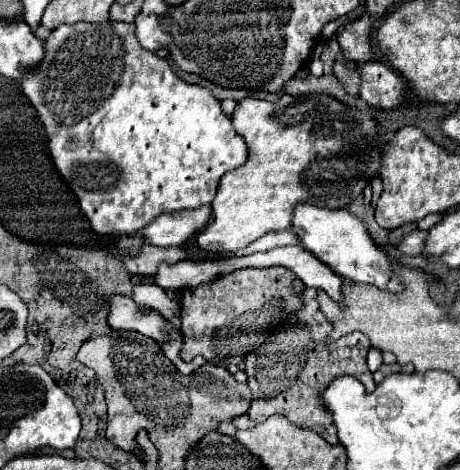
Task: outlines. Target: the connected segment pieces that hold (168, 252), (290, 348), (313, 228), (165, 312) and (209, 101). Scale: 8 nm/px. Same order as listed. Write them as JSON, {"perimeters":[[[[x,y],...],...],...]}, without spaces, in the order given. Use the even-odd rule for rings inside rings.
{"perimeters":[[[[146,244],[140,248],[138,254],[134,256],[122,256],[122,264],[130,274],[142,274],[142,276],[154,276],[156,268],[160,262],[166,264],[176,264],[186,258],[184,248],[154,248]]],[[[316,288],[302,290],[302,308],[300,310],[296,310],[296,318],[298,318],[296,324],[284,324],[284,326],[276,328],[260,348],[246,354],[246,358],[244,358],[244,372],[248,374],[246,384],[252,390],[252,402],[248,408],[248,416],[254,422],[264,422],[266,418],[270,418],[274,414],[280,414],[280,416],[286,416],[298,428],[310,428],[310,430],[318,432],[326,442],[338,444],[338,436],[336,436],[336,428],[332,424],[332,418],[328,414],[324,414],[324,410],[320,410],[322,404],[320,404],[318,396],[320,396],[320,390],[324,390],[324,386],[328,386],[336,376],[344,376],[344,374],[356,376],[364,386],[368,386],[368,392],[376,388],[376,382],[366,366],[366,354],[370,350],[370,342],[368,342],[368,336],[364,336],[360,332],[344,336],[342,340],[338,340],[334,344],[328,342],[328,334],[332,332],[332,324],[324,318],[324,314],[318,308]],[[300,310],[306,310],[306,312],[310,310],[310,326],[300,320]]],[[[300,204],[292,212],[292,232],[298,236],[302,246],[324,262],[334,274],[350,282],[364,282],[390,292],[402,290],[400,280],[390,272],[388,254],[380,250],[366,226],[348,210],[328,210],[312,204]]],[[[136,284],[134,292],[132,292],[132,300],[148,310],[156,310],[160,312],[164,318],[172,320],[176,324],[176,328],[180,328],[180,320],[178,320],[178,302],[170,300],[166,290],[158,288],[156,284]]],[[[88,22],[60,24],[44,40],[44,52],[38,66],[22,72],[20,84],[44,124],[58,172],[64,174],[98,234],[130,236],[162,212],[210,204],[220,178],[246,162],[246,142],[236,134],[230,118],[222,114],[220,102],[208,88],[186,84],[166,60],[144,50],[136,40],[134,24],[114,24],[108,34],[102,28],[94,30],[94,24]],[[88,32],[90,38],[86,42],[84,34]]]]}

